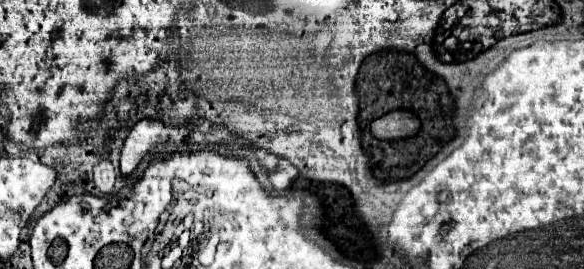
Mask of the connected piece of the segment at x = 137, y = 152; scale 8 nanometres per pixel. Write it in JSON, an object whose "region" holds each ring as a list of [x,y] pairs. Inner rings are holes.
{"region":[[[143,119],[139,123],[135,123],[135,127],[129,131],[129,135],[123,141],[123,149],[121,149],[121,173],[129,175],[139,161],[143,159],[143,155],[149,149],[155,149],[157,145],[163,145],[167,141],[175,141],[181,143],[189,137],[189,133],[193,131],[193,125],[185,125],[185,127],[171,127],[165,125],[161,121],[155,119]]]}

